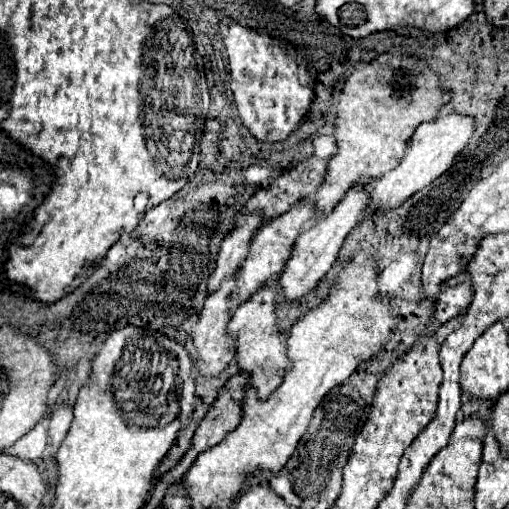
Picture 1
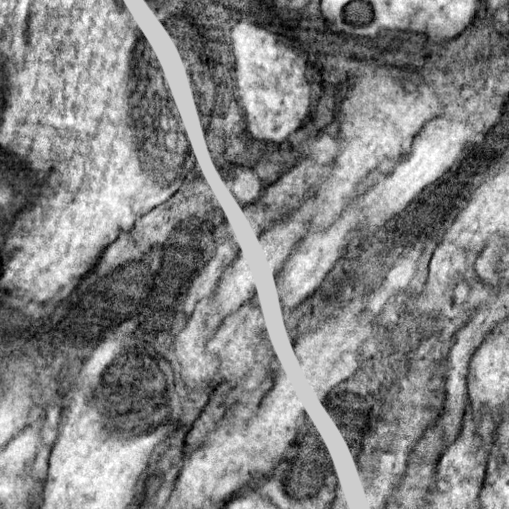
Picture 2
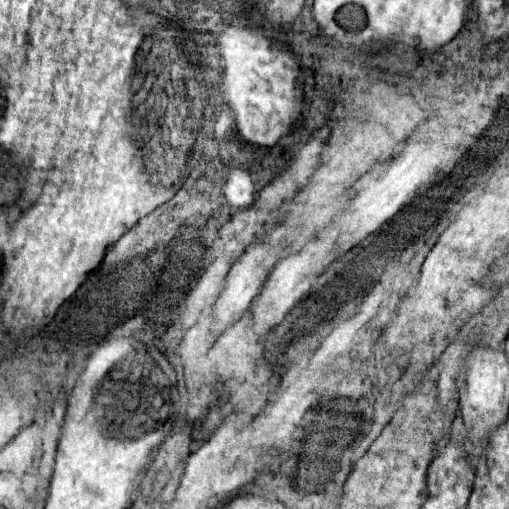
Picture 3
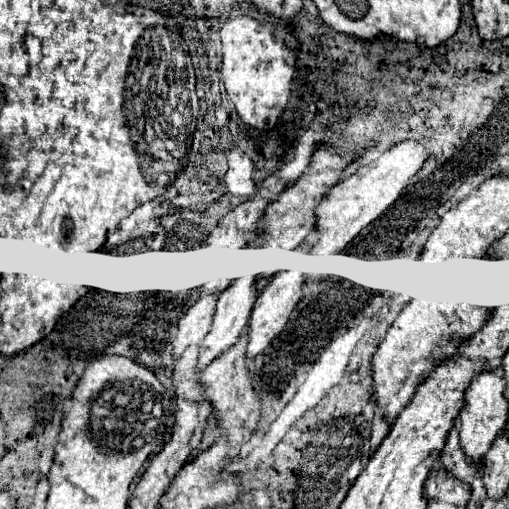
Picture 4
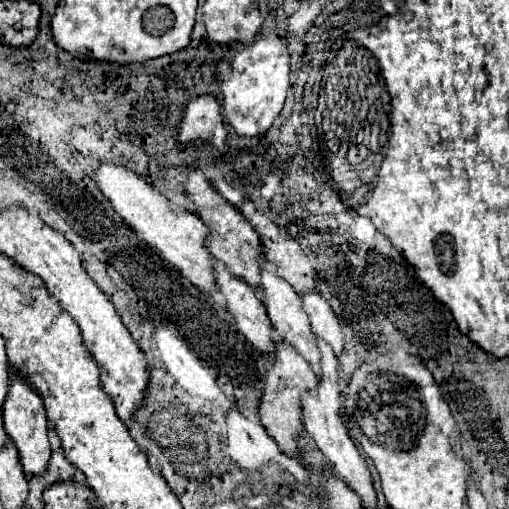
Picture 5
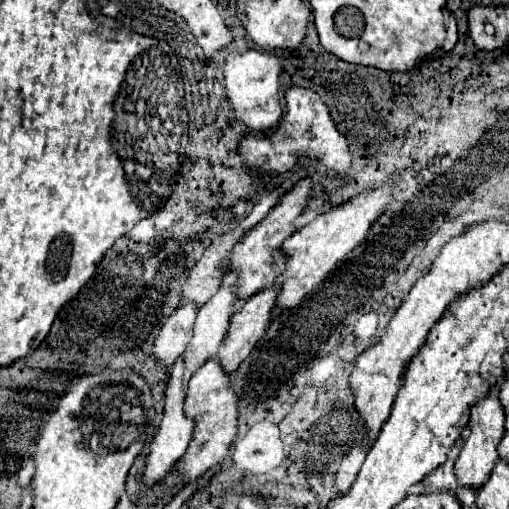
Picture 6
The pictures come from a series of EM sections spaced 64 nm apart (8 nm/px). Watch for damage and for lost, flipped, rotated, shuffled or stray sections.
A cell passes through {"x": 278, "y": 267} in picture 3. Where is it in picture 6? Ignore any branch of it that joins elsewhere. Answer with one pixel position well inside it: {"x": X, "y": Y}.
{"x": 249, "y": 326}

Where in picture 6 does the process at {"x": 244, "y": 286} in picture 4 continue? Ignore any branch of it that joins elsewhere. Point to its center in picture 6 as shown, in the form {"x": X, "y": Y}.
{"x": 210, "y": 332}

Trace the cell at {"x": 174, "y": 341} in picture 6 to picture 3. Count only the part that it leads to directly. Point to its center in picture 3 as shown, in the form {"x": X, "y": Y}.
{"x": 205, "y": 295}

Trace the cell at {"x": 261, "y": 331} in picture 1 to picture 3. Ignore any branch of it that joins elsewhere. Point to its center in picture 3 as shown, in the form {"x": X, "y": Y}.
{"x": 237, "y": 353}

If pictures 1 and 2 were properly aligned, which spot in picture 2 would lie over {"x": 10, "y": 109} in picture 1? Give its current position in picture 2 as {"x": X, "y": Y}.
{"x": 7, "y": 110}

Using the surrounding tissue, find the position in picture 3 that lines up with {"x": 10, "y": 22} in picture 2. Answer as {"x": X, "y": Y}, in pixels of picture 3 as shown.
{"x": 12, "y": 21}

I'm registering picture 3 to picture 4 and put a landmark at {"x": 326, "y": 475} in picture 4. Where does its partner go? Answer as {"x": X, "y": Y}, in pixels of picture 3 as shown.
{"x": 328, "y": 452}

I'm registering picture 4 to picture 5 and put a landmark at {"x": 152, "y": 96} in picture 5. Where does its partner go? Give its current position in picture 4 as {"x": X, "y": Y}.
{"x": 357, "y": 82}

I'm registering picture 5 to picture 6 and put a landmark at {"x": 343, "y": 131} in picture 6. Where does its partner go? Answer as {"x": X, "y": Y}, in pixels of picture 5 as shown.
{"x": 165, "y": 131}

